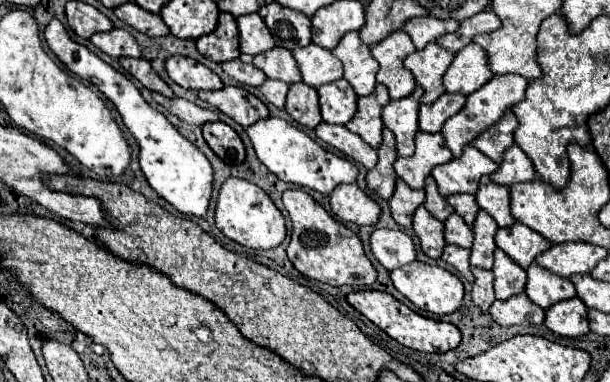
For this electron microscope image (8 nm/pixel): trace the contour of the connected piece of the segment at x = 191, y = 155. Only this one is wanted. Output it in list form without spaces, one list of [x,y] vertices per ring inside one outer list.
[[[53,19],[45,29],[45,41],[49,49],[57,55],[57,59],[75,75],[81,79],[87,79],[97,85],[97,89],[113,101],[117,111],[123,117],[123,123],[137,139],[141,151],[139,151],[139,163],[141,169],[149,181],[149,185],[157,191],[159,197],[163,197],[169,205],[173,205],[179,213],[191,215],[191,217],[205,217],[209,199],[211,199],[211,187],[213,187],[213,167],[209,159],[193,145],[189,143],[169,121],[163,113],[153,109],[139,93],[139,89],[119,71],[115,71],[111,65],[107,65],[103,59],[93,55],[85,45],[75,43],[59,19]]]

